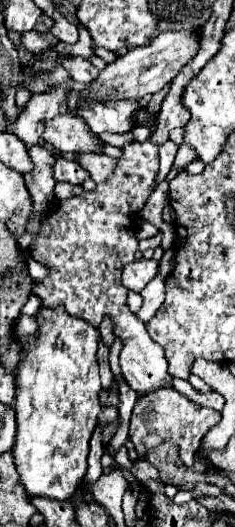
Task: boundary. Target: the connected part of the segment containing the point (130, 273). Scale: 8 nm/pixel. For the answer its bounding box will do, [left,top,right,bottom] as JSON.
[123,259,159,291]

